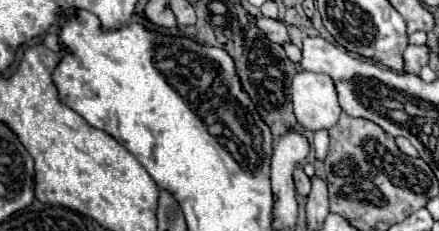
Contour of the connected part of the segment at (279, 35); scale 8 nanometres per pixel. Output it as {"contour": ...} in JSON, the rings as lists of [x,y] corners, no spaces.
{"contour":[[[255,18],[255,26],[257,30],[261,30],[271,42],[277,42],[277,44],[283,44],[283,42],[289,42],[289,34],[287,34],[287,28],[281,20],[271,20],[271,18]]]}

